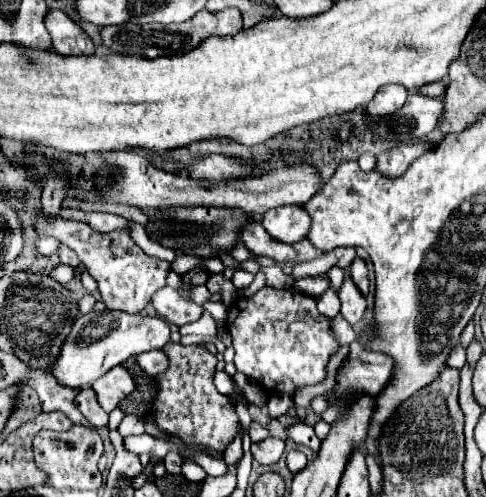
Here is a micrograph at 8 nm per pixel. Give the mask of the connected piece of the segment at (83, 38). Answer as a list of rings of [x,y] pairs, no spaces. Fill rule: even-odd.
[[[60,10],[48,12],[46,30],[52,36],[52,48],[62,56],[92,56],[96,50],[88,34]]]

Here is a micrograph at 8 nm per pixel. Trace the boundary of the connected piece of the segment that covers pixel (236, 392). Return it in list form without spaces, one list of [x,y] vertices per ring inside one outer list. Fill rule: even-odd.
[[[216,372],[216,374],[214,374],[214,384],[216,384],[216,390],[218,390],[220,394],[244,398],[244,392],[242,392],[240,388],[236,388],[232,376],[228,376],[226,372]]]

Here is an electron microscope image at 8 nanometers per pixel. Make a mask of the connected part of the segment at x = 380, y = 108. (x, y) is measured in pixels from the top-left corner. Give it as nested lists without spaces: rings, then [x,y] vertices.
[[[388,84],[388,86],[382,86],[376,96],[372,98],[372,102],[366,106],[366,110],[372,114],[372,116],[378,116],[378,114],[392,114],[394,110],[398,110],[404,102],[406,102],[406,96],[408,96],[408,90],[404,86],[394,86],[394,84]]]

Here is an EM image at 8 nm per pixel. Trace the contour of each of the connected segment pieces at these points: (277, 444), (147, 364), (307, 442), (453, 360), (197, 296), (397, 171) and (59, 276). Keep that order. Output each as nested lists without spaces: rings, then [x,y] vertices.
[[[266,438],[262,442],[252,444],[252,456],[260,462],[260,464],[274,464],[280,460],[280,456],[284,454],[284,440],[280,438]]]
[[[156,350],[144,352],[144,354],[136,356],[136,360],[142,366],[142,370],[150,376],[160,376],[162,372],[168,370],[168,356],[162,350],[160,352],[156,352]]]
[[[298,422],[298,424],[288,426],[288,428],[286,428],[286,434],[288,434],[288,438],[292,438],[296,444],[304,444],[304,446],[312,446],[312,440],[314,440],[314,452],[318,452],[318,448],[320,448],[320,440],[316,438],[312,426],[306,426],[306,424]]]
[[[456,346],[456,348],[452,350],[452,354],[450,354],[446,366],[452,366],[452,368],[458,368],[458,370],[460,370],[460,368],[464,366],[464,360],[466,360],[466,352],[464,352],[464,348],[462,348],[462,346]]]
[[[200,284],[200,286],[192,286],[192,288],[190,288],[190,298],[192,298],[196,304],[200,304],[200,306],[202,306],[206,300],[212,302],[221,301],[221,296],[219,294],[210,294],[208,288],[206,288],[204,284]]]
[[[418,142],[418,144],[400,144],[400,146],[394,146],[392,150],[386,150],[386,152],[378,154],[376,170],[380,170],[388,178],[402,176],[406,172],[406,168],[416,158],[420,158],[426,152],[430,152],[434,146],[436,144],[432,144],[432,142]]]
[[[58,266],[58,268],[54,268],[54,270],[50,272],[50,276],[52,276],[56,282],[64,284],[64,282],[70,282],[70,280],[74,278],[74,268],[68,268],[68,266]]]

